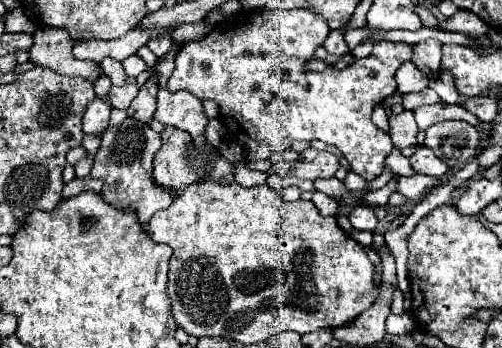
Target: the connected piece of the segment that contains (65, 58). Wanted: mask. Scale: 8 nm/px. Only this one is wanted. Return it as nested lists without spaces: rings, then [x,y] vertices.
[[[41,26],[33,34],[33,46],[29,50],[29,62],[37,66],[53,68],[63,76],[81,76],[91,82],[97,80],[97,62],[83,62],[71,54],[71,38],[65,30]]]

